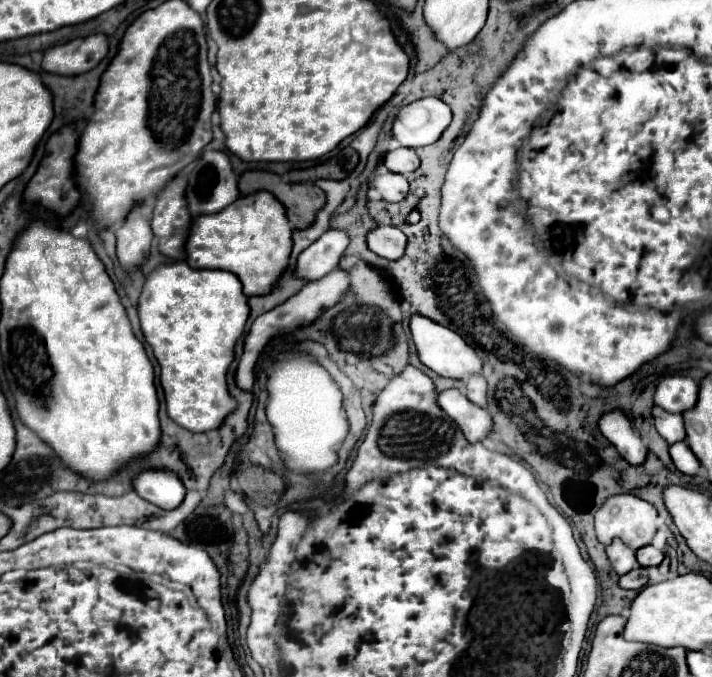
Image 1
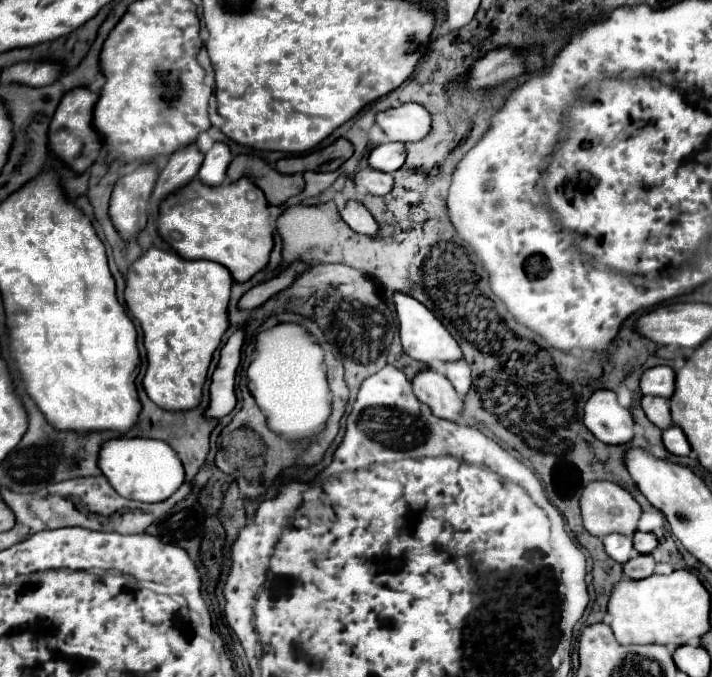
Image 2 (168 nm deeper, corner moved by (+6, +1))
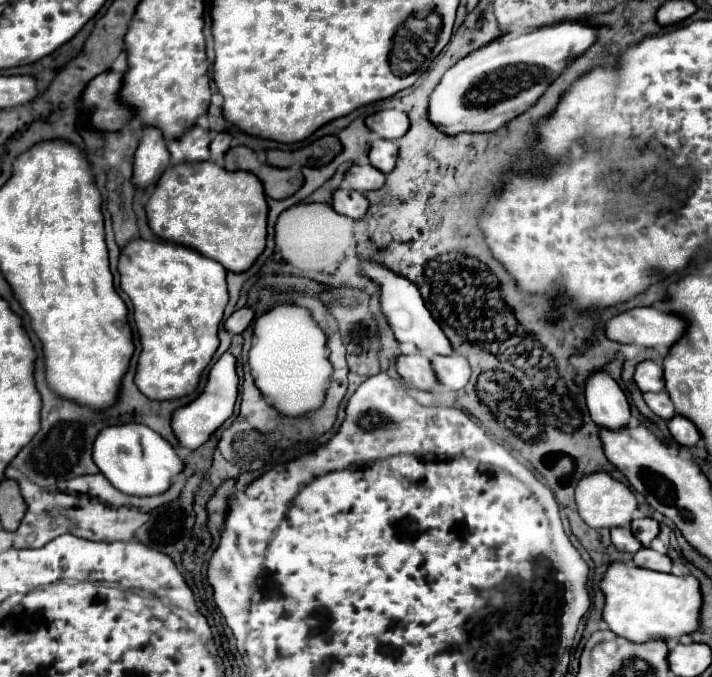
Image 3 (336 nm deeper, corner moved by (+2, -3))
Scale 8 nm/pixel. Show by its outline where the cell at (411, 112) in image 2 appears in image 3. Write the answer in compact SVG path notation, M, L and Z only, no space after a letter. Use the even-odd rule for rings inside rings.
M397 109L377 111L375 115L367 117L365 123L381 139L391 139L391 141L401 139L409 131L409 117L403 111L397 111Z

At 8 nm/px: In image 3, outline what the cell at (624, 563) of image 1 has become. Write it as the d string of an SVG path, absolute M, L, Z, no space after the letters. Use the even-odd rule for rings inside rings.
M611 529L611 541L617 547L617 551L625 551L625 553L637 553L641 549L641 543L635 539L631 529Z

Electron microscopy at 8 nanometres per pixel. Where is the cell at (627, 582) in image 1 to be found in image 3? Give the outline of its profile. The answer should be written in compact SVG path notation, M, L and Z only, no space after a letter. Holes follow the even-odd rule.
M641 549L633 555L635 567L641 569L651 569L651 571L661 571L661 573L671 573L671 559L667 555L661 555L653 549Z

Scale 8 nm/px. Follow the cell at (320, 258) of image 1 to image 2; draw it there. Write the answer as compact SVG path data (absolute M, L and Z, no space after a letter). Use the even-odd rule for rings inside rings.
M297 265L297 267L289 267L289 275L279 275L277 279L269 279L261 285L255 285L253 289L249 289L241 299L239 299L239 309L243 311L251 311L257 309L259 305L263 305L269 297L273 297L275 293L279 293L281 289L285 289L289 283L293 283L295 275L301 273L303 269L307 269L305 265Z

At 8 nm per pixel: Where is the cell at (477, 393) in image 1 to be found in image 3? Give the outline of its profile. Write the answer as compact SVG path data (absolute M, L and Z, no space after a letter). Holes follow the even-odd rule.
M435 355L431 363L433 363L433 369L435 369L443 389L459 391L461 387L465 387L469 383L471 367L465 357L461 357L461 355L447 355L447 357Z

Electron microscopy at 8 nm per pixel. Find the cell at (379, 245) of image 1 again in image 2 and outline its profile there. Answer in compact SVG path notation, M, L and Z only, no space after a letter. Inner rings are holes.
M353 199L347 201L347 203L339 209L339 213L341 213L341 219L343 219L353 231L357 231L357 233L373 235L373 233L379 231L375 219L371 217L371 213L369 213L369 211L363 207L363 203L359 203L359 201L353 201Z

